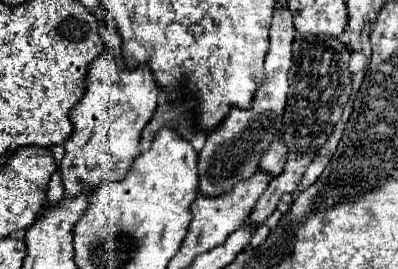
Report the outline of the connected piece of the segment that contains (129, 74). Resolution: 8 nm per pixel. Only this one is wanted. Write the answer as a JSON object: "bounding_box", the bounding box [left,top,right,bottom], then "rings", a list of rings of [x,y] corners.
{"bounding_box":[59,23,159,197],"rings":[[[107,23],[107,31],[101,31],[99,35],[105,43],[105,49],[91,63],[87,91],[69,113],[73,133],[63,143],[65,157],[59,165],[65,187],[63,197],[93,191],[103,181],[121,181],[129,173],[133,159],[141,155],[141,131],[153,117],[159,101],[159,89],[147,65],[141,65],[139,69],[123,67],[121,37],[115,27]]]}

